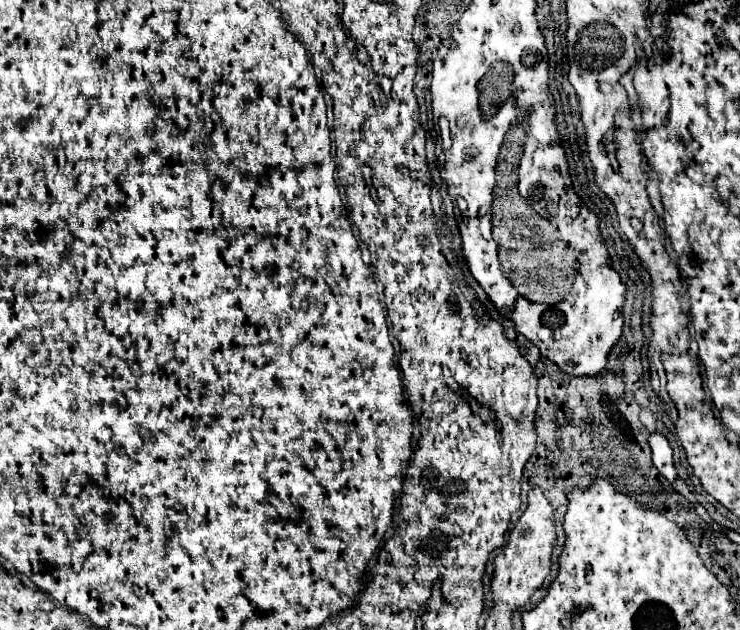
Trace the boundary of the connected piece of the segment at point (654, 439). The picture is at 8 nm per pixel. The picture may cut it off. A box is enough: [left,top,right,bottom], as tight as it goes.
[647,434,721,530]

